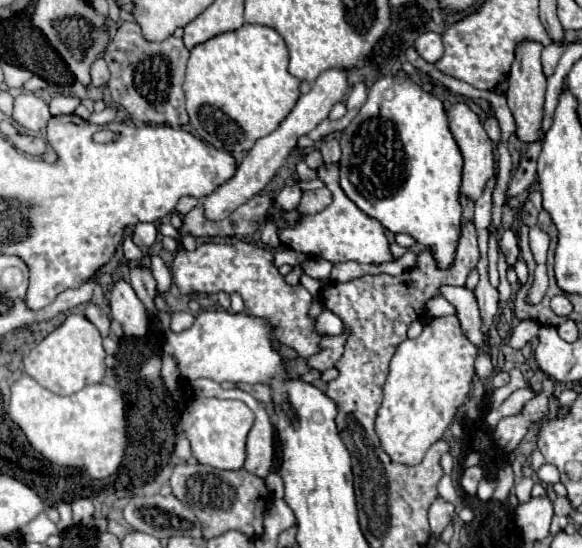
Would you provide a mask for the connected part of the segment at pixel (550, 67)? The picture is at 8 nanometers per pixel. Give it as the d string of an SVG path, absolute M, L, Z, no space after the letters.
M558 44L546 46L546 48L542 50L542 66L544 66L544 74L546 74L546 76L552 76L554 68L556 68L560 56L562 56L562 52L564 52L564 46L558 46Z

